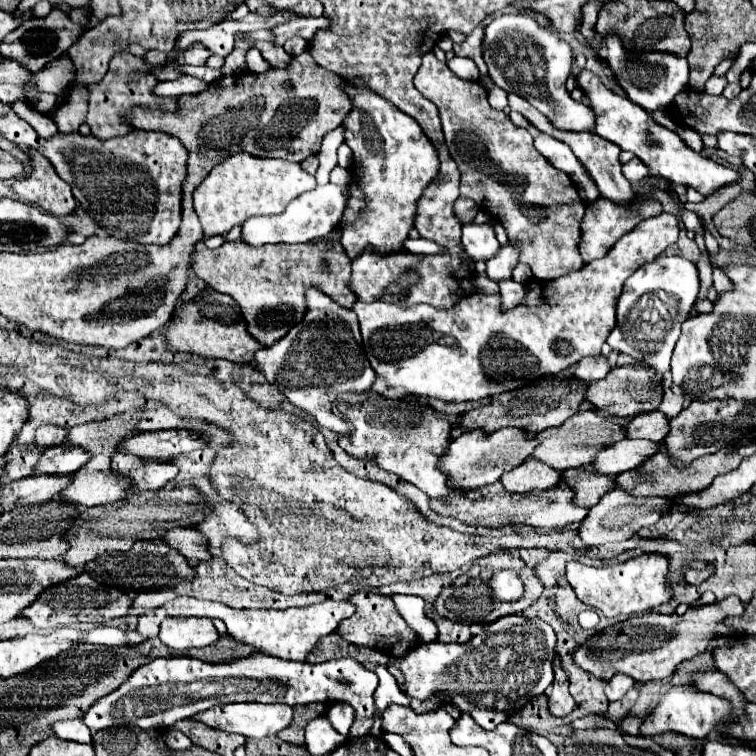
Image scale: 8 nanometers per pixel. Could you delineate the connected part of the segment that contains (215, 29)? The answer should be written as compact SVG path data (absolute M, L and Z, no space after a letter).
M231 18L219 22L217 26L211 26L207 30L191 30L191 34L183 34L183 38L179 38L173 54L179 54L179 50L187 50L187 46L191 46L191 42L203 42L211 50L211 54L225 58L233 50L237 32L241 32L241 24L239 24L239 20L231 20Z

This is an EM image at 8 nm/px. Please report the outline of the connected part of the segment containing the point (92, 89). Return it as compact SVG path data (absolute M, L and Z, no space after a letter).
M121 50L119 54L115 54L109 62L109 70L107 74L95 82L95 84L87 84L87 92L89 92L89 112L85 122L91 128L91 134L97 136L99 140L109 140L115 136L123 136L129 134L131 130L135 130L129 122L127 116L131 116L133 108L147 108L147 110L163 110L169 114L175 114L175 110L179 110L179 102L175 96L165 98L165 96L157 96L153 94L153 88L157 86L157 78L155 74L151 74L151 66L135 56L129 54L127 50Z

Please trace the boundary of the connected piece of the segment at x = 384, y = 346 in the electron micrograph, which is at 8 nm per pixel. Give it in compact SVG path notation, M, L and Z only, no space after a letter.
M659 214L655 218L647 218L643 222L639 222L639 226L635 226L635 230L631 230L629 234L625 234L611 250L605 258L601 260L593 260L591 264L585 264L581 270L577 272L571 272L571 274L565 274L561 278L557 278L555 282L535 282L531 292L527 294L527 298L513 310L507 310L503 312L499 308L499 296L483 296L483 294L471 294L471 296L463 296L463 300L459 300L455 306L451 308L431 308L427 304L415 304L415 306L399 306L399 304L391 304L391 302L385 302L385 300L375 300L375 302L355 302L353 310L355 314L359 316L359 324L361 324L361 334L363 334L363 348L365 348L365 354L367 354L367 360L371 362L371 368L375 370L375 374L379 378L383 378L387 382L389 388L403 388L407 390L413 398L435 398L435 400L443 400L443 402L471 402L471 400L483 400L483 398L489 398L489 396L495 396L495 394L503 394L503 392L509 392L509 390L517 390L521 388L523 384L527 384L529 380L535 380L535 378L541 378L541 376L549 376L549 374L557 374L573 364L577 364L581 358L585 356L599 356L601 354L601 346L605 344L609 332L615 328L615 302L619 300L619 294L623 292L623 284L625 280L639 268L643 266L645 262L657 258L667 246L675 244L677 242L677 236L679 236L679 222L673 214Z

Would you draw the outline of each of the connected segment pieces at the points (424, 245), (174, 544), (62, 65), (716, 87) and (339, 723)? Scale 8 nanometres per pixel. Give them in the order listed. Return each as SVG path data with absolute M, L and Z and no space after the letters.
M407 240L405 242L405 250L407 252L413 252L413 254L443 254L443 246L439 246L437 242L429 242L429 240Z
M173 528L167 532L163 542L183 554L189 562L209 560L211 554L207 550L207 540L193 528Z
M61 58L57 62L47 64L47 68L35 78L41 92L59 94L63 92L75 78L75 66L69 58Z
M711 76L711 78L707 80L707 84L705 84L705 92L711 94L711 96L719 96L725 86L727 86L727 80L725 80L725 78L715 78L715 76Z
M333 702L333 704L329 706L329 710L327 710L329 722L331 722L333 728L335 728L339 734L343 734L343 736L347 736L349 728L351 728L351 724L353 724L353 720L355 720L353 716L355 716L355 712L353 712L351 706L347 706L345 702Z

